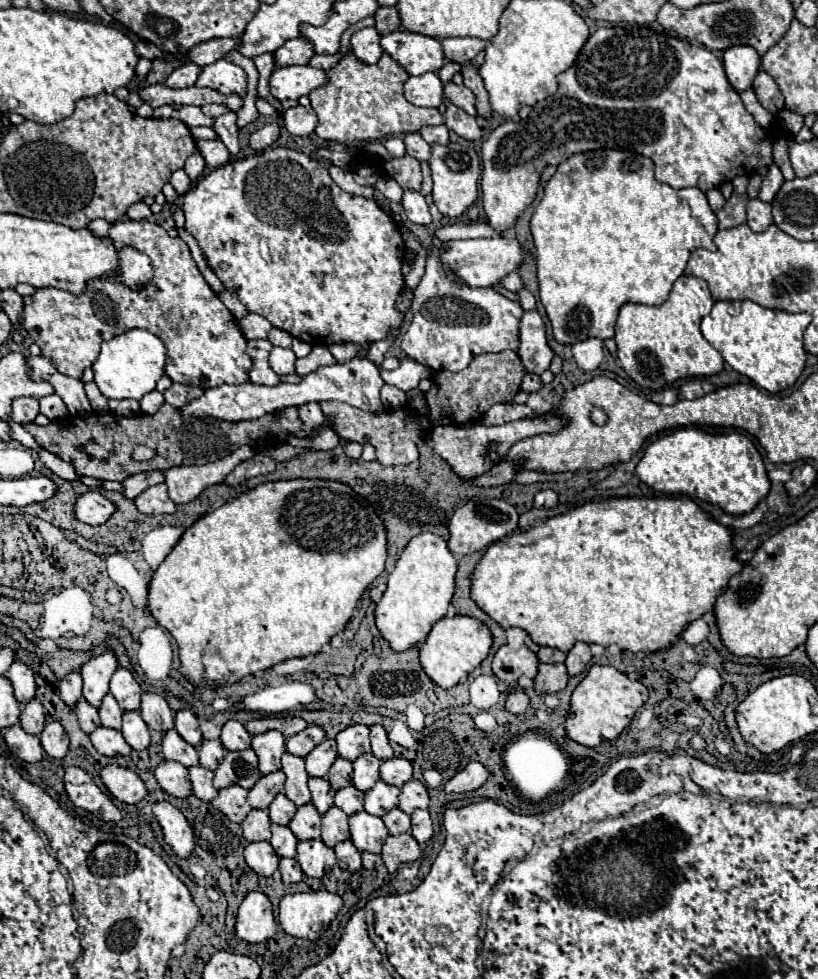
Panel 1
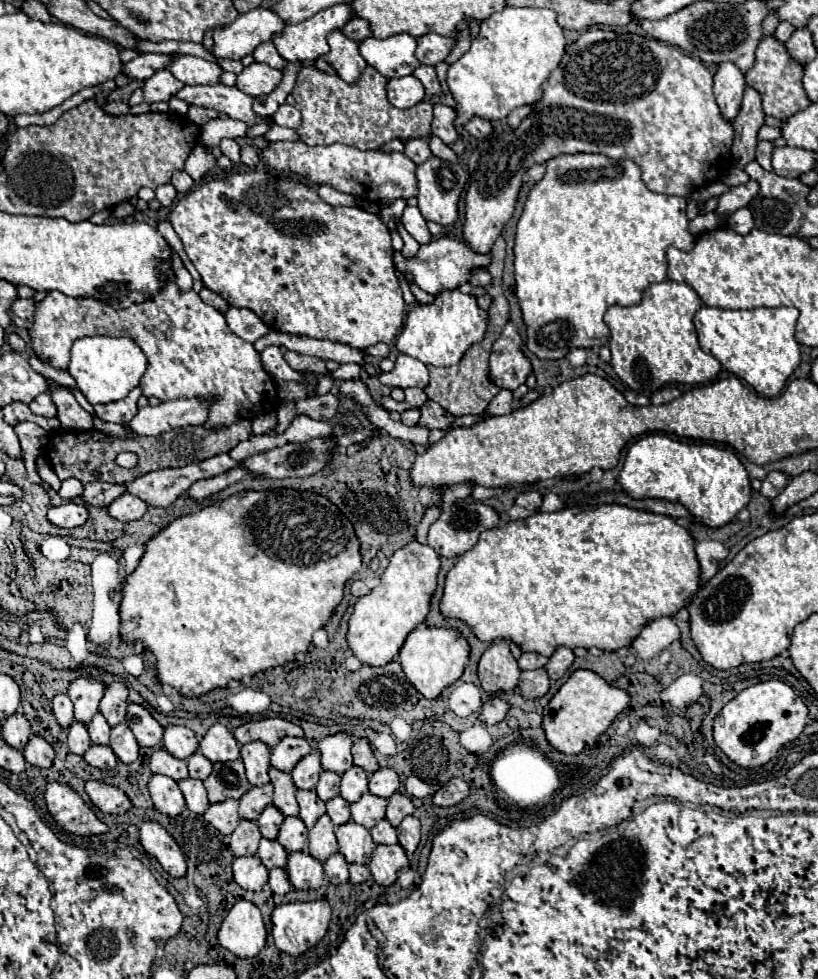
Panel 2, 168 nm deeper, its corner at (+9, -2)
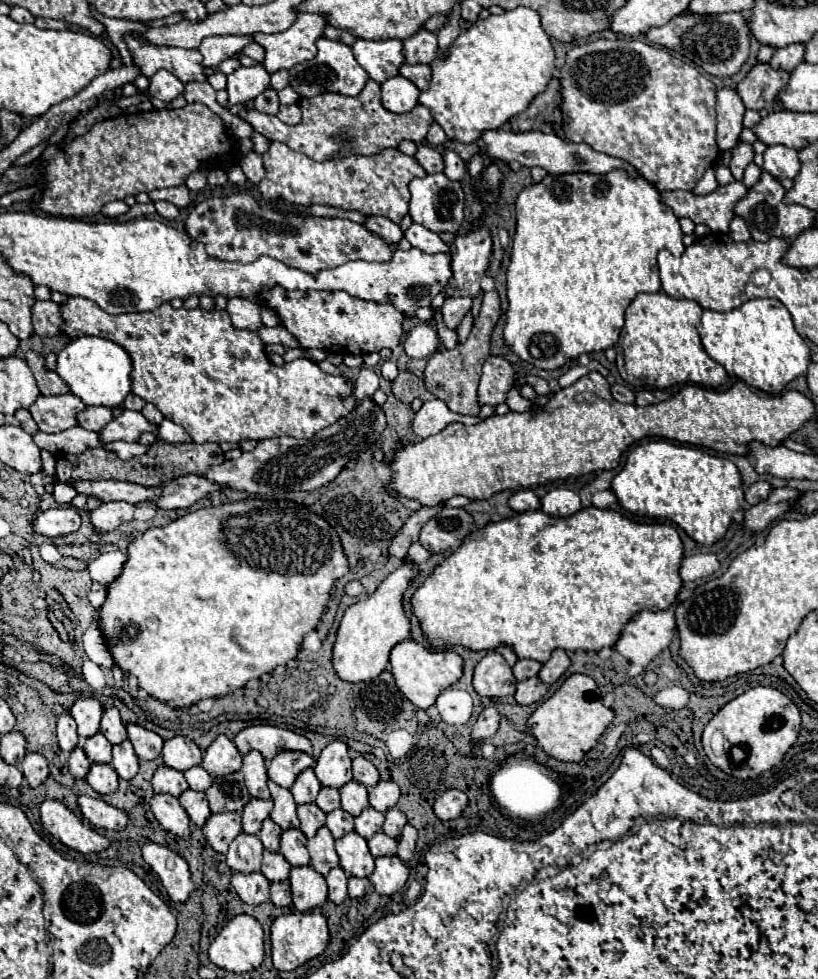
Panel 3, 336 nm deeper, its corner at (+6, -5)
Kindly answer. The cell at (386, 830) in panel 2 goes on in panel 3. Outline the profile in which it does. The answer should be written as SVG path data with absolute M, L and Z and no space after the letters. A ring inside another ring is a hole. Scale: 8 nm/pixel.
M381 831L381 833L375 833L369 839L369 849L371 849L373 857L379 857L379 855L397 855L397 841Z

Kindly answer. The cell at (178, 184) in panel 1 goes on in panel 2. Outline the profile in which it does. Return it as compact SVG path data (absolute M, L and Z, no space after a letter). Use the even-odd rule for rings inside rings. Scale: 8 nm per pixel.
M162 184L156 188L156 200L166 208L166 206L172 206L172 202L176 200L176 190L172 184Z

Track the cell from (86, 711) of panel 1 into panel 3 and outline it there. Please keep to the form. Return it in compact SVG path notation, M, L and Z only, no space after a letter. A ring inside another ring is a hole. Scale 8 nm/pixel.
M75 747L71 753L69 753L69 769L75 777L85 777L87 771L89 771L89 757L85 755L83 747Z

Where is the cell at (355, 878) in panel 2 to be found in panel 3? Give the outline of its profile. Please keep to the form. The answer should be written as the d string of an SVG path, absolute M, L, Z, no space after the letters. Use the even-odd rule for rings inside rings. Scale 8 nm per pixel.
M349 877L349 895L351 897L363 897L369 887L371 887L371 883L367 877Z

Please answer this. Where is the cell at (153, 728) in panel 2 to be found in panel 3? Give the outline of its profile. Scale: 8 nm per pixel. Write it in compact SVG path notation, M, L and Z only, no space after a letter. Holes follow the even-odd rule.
M127 723L127 733L129 733L129 741L133 743L133 749L139 759L149 761L161 753L163 739L155 731L149 731L137 723Z

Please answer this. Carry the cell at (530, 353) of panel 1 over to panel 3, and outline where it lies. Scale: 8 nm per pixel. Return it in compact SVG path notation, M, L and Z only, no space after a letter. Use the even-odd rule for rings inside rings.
M491 355L483 365L479 383L481 405L499 405L507 401L507 393L515 387L515 367L503 355Z

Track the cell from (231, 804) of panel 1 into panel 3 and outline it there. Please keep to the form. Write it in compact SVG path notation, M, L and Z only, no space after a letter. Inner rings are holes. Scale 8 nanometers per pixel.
M223 811L213 813L207 823L203 825L203 833L209 841L209 845L219 851L227 853L229 843L241 833L241 813L239 811Z

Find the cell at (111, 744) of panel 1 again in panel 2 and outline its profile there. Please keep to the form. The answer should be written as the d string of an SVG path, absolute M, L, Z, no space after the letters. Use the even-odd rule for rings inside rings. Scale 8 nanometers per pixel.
M90 746L90 750L84 754L84 760L100 770L112 770L118 764L110 746Z

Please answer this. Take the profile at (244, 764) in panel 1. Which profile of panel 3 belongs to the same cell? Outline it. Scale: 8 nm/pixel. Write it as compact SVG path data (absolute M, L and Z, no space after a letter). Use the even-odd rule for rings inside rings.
M229 773L223 777L215 777L213 785L205 791L209 807L213 813L221 811L241 811L251 795L243 783L243 773Z

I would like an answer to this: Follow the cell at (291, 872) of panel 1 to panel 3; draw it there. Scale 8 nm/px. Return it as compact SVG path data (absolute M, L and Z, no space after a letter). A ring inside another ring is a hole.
M289 881L271 883L271 903L275 903L277 907L291 905L291 885L289 885Z

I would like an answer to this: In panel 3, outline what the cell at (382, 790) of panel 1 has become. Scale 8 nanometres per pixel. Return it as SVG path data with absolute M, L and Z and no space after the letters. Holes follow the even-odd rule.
M365 807L361 815L355 817L355 831L365 839L371 839L375 833L381 831L383 821L385 821L385 815L381 811L375 811L373 807Z

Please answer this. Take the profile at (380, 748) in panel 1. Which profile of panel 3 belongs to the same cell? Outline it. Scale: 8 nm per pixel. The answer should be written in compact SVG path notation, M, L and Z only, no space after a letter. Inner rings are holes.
M359 753L353 759L353 779L363 783L363 785L367 785L367 787L371 787L371 785L375 785L379 781L379 771L377 771L377 767L369 759L365 759Z

